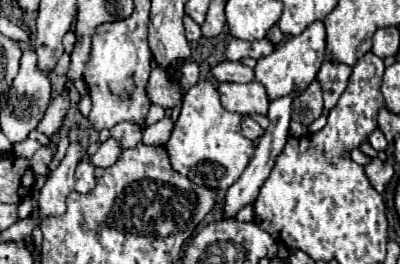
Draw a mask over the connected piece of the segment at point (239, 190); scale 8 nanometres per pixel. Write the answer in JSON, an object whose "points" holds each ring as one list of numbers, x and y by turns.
{"points":[[291,93,289,97,279,97,277,101,271,103,269,115,267,115,269,117,269,127,267,127,265,135,259,139,259,143,255,147,255,153,253,153,247,169,243,171,243,175,227,189,227,195,225,195,225,217,235,217,235,213,241,207,245,207,247,203,253,203,257,199,261,185,269,177,269,173,271,173,271,169,275,165,275,159,279,157,279,153,285,147,285,141,289,139,289,123,291,123,291,105,293,105,293,99,295,99,295,93]]}

